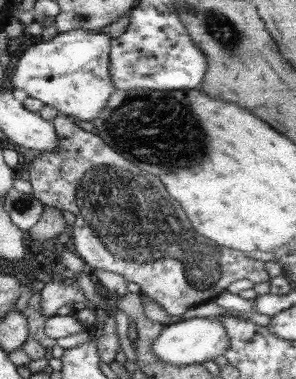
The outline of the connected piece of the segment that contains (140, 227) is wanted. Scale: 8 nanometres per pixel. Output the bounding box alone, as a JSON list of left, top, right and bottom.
[29,114,270,319]

